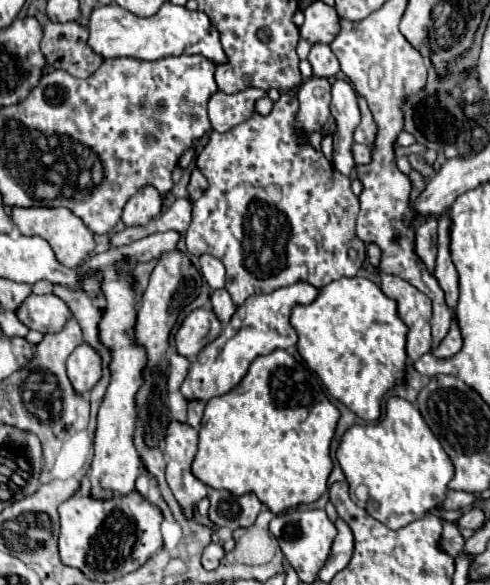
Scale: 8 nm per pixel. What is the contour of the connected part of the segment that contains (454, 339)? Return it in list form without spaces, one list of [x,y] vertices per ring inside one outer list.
[[[452,319],[452,325],[450,325],[448,335],[442,339],[442,343],[440,343],[432,353],[434,353],[436,357],[440,357],[440,359],[446,359],[446,357],[456,355],[460,349],[462,349],[462,335],[460,335],[460,327],[458,327],[456,319]]]

